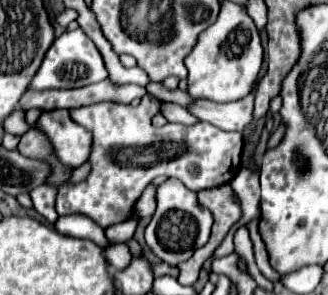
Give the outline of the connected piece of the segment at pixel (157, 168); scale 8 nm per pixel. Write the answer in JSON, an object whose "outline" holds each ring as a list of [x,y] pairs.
{"outline":[[[146,94],[136,107],[123,103],[95,103],[73,109],[71,119],[93,133],[93,153],[89,157],[93,169],[91,175],[77,185],[67,185],[69,167],[61,165],[55,159],[49,141],[35,127],[21,137],[19,153],[31,159],[43,159],[51,163],[53,175],[49,177],[49,183],[59,187],[57,193],[59,215],[81,213],[91,217],[103,229],[129,219],[139,223],[139,217],[135,213],[129,213],[129,209],[135,207],[141,193],[155,177],[159,175],[175,177],[185,187],[199,191],[225,185],[239,171],[239,159],[241,159],[239,133],[227,133],[209,123],[197,123],[193,127],[167,123],[165,127],[157,129],[152,125],[152,118],[160,112],[160,107],[160,100]]]}

